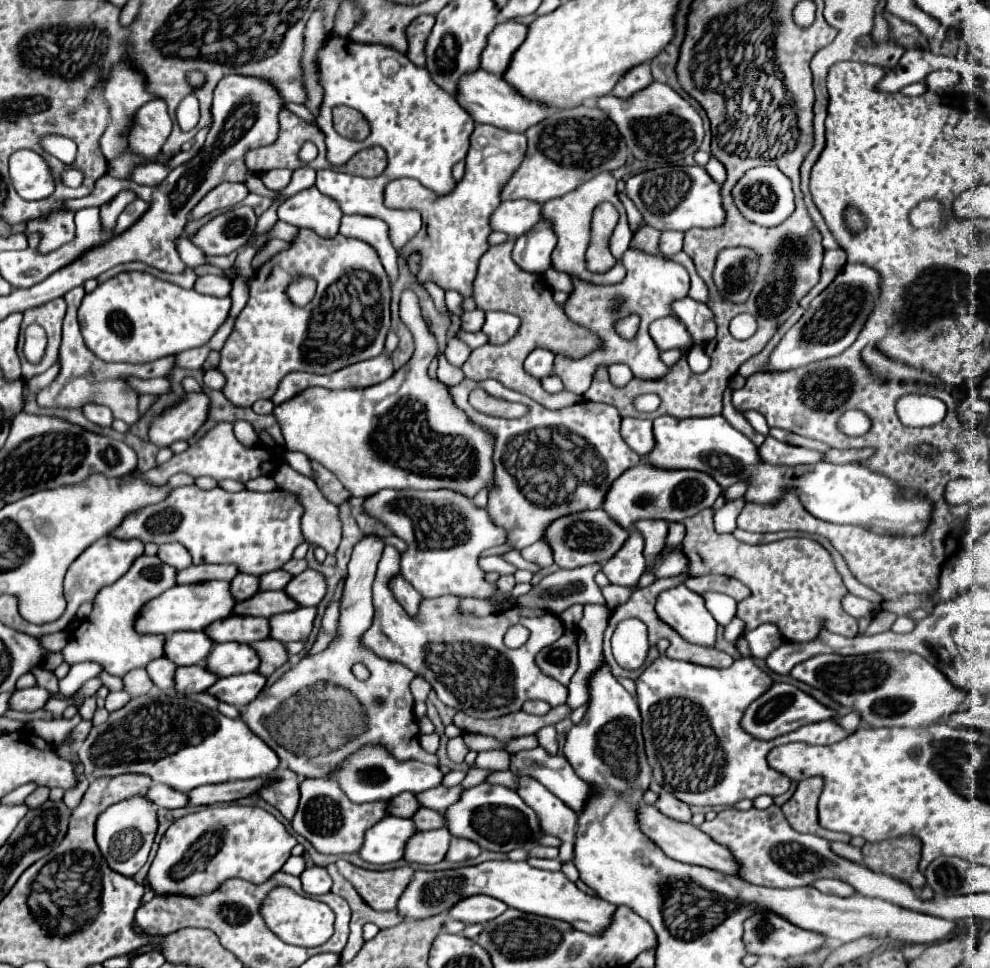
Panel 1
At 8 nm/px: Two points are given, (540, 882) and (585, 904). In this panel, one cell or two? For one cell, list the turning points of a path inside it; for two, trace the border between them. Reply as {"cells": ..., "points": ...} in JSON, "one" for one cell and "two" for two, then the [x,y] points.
{"cells":"one","points":[[557,904]]}

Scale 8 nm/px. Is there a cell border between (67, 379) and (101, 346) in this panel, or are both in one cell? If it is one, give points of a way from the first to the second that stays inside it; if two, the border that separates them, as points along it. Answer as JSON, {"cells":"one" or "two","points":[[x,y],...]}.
{"cells":"two","points":[[86,293],[78,310],[78,322],[87,347],[99,359],[109,363],[145,364],[166,356],[174,356]]}

